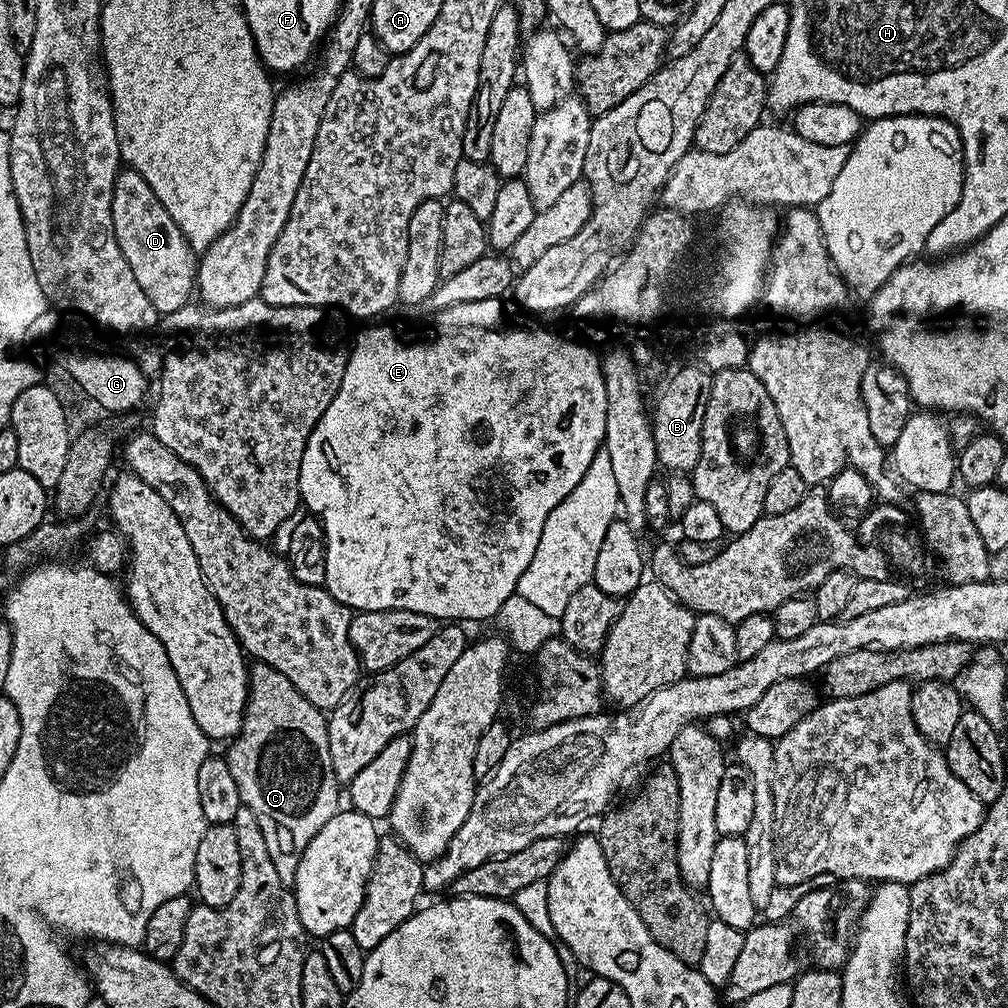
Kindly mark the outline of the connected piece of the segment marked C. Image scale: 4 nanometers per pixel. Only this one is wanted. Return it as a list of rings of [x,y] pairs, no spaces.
[[[253,663],[248,670],[248,701],[244,707],[244,721],[240,733],[233,736],[227,745],[226,759],[230,774],[238,785],[238,794],[243,807],[254,814],[258,830],[266,838],[266,850],[270,850],[270,862],[274,862],[281,884],[295,885],[298,862],[310,838],[330,822],[341,811],[342,788],[336,779],[330,762],[330,742],[328,741],[328,721],[321,709],[315,708],[308,699],[274,666]]]

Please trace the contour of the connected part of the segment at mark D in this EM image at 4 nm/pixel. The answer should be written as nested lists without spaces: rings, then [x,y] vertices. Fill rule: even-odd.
[[[124,168],[116,176],[111,218],[119,249],[157,313],[178,310],[189,303],[197,287],[197,253],[193,252],[178,222],[170,218],[166,206],[158,202],[157,194],[137,171]]]

